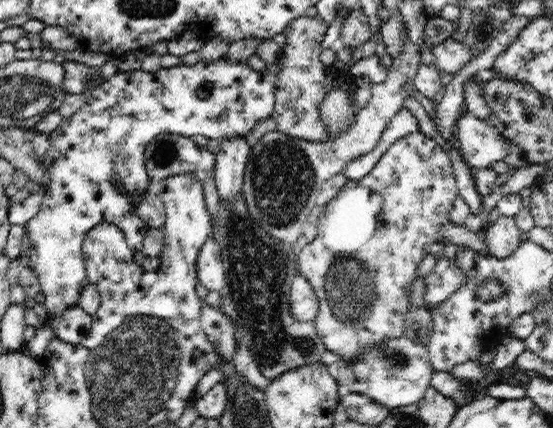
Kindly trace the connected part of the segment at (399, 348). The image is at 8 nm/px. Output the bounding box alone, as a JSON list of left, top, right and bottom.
[337,336,435,410]

